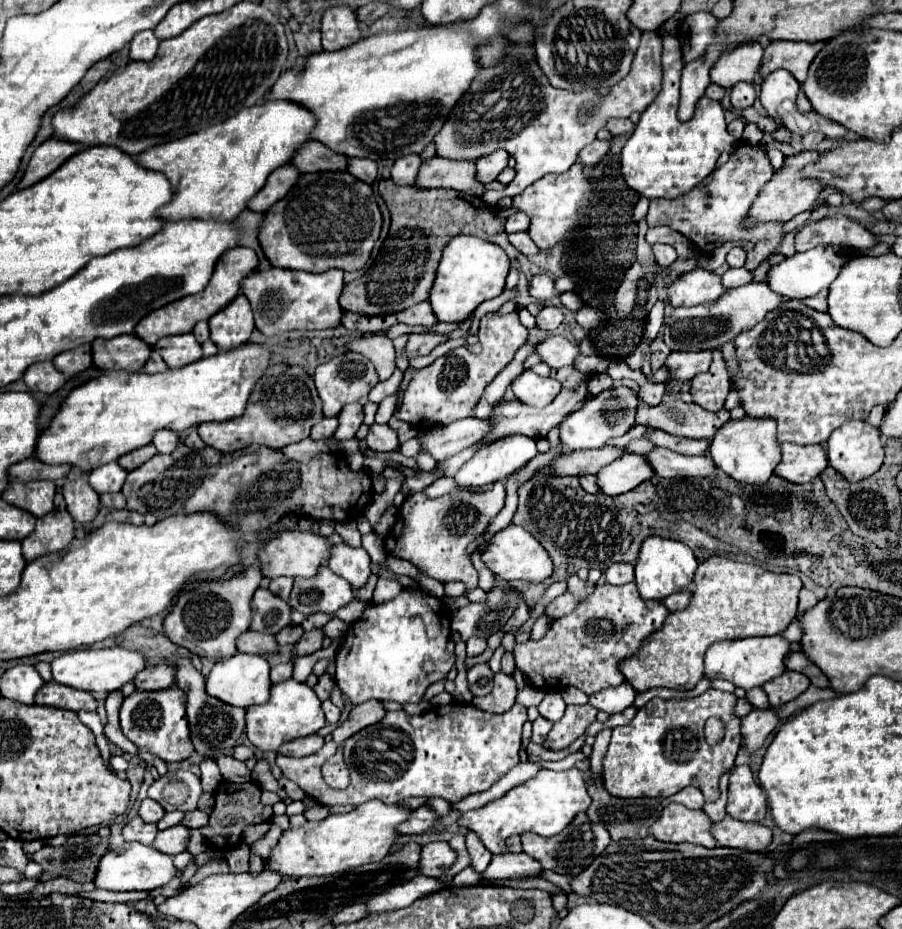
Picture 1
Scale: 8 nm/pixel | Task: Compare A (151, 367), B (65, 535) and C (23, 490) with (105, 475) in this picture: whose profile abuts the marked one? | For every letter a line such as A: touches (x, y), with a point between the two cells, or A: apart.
A: apart
B: apart
C: apart

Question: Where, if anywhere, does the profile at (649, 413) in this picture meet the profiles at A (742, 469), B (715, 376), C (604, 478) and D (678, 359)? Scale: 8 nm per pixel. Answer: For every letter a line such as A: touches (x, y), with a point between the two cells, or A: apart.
A: touches (719, 429)
B: touches (706, 408)
C: apart
D: apart

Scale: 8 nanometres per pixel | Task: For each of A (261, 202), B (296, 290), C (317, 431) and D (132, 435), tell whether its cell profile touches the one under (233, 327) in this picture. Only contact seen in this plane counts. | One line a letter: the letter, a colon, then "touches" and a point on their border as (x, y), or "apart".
A: apart
B: touches (251, 308)
C: apart
D: touches (232, 348)

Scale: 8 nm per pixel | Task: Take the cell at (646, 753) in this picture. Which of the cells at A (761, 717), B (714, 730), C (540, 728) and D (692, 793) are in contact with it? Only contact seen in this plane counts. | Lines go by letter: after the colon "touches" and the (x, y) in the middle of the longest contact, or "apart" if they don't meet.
A: touches (741, 731)
B: touches (705, 725)
C: apart
D: touches (694, 786)

